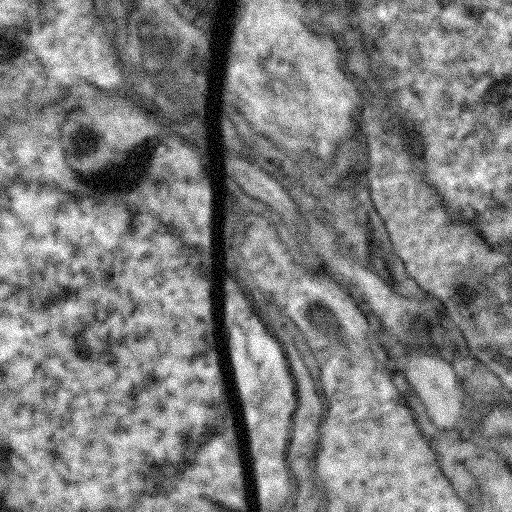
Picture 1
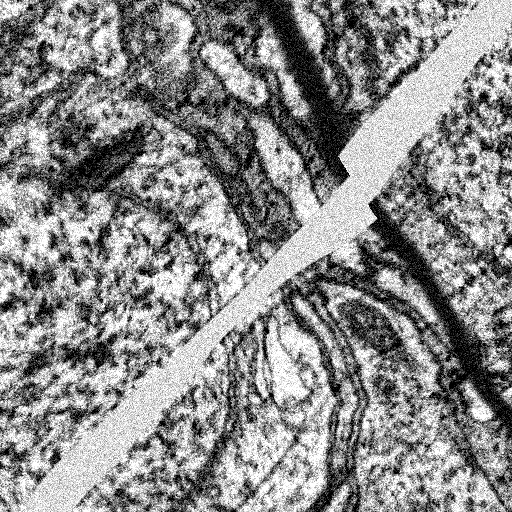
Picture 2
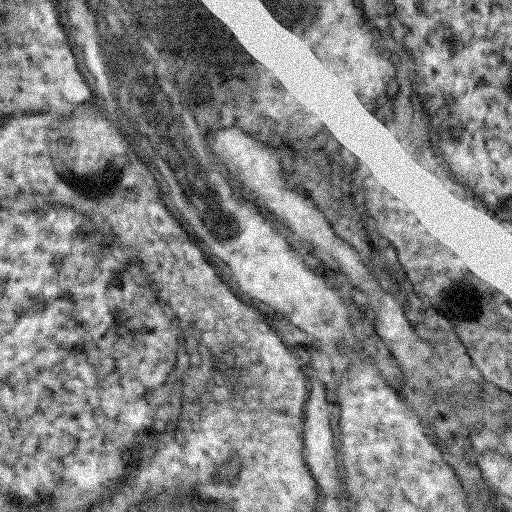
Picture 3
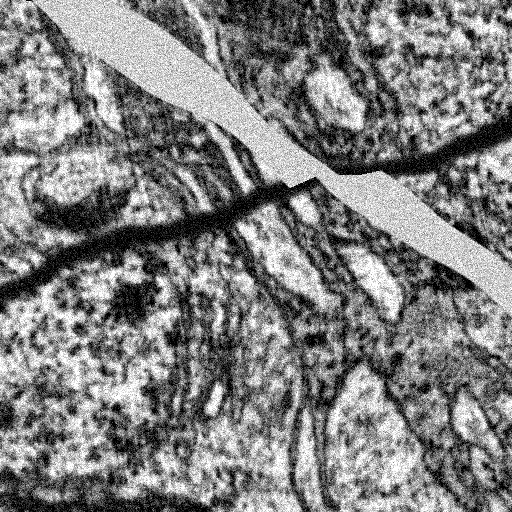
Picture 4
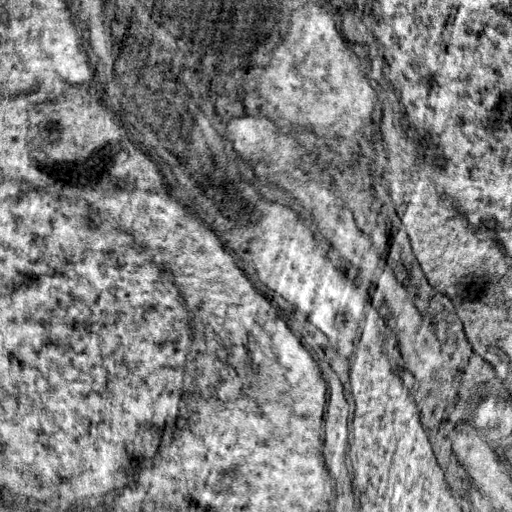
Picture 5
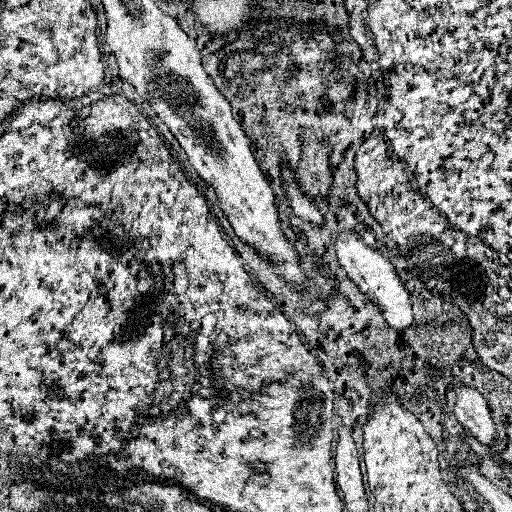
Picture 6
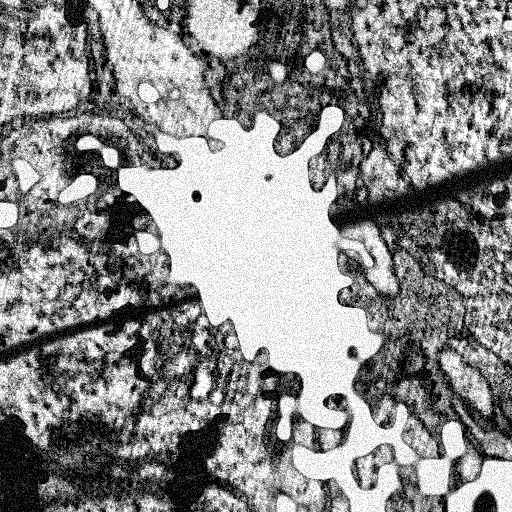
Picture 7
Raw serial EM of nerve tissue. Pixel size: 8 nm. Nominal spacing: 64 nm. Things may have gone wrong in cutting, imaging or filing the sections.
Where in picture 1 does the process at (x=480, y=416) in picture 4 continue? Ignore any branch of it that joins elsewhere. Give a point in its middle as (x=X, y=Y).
(x=499, y=493)

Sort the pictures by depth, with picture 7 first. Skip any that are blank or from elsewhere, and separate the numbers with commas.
7, 6, 4, 3, 5, 1, 2

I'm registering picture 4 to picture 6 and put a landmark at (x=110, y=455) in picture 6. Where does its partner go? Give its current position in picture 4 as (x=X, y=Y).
(x=107, y=465)

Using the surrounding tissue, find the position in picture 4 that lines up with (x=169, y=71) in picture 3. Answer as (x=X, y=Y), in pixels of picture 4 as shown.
(x=214, y=40)

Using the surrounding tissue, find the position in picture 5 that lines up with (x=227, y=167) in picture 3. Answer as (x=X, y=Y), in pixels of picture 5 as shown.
(x=251, y=152)

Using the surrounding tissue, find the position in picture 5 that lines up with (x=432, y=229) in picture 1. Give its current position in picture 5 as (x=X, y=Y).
(x=452, y=235)

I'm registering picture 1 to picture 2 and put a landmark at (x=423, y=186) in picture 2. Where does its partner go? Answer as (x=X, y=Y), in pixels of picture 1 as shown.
(x=419, y=154)

